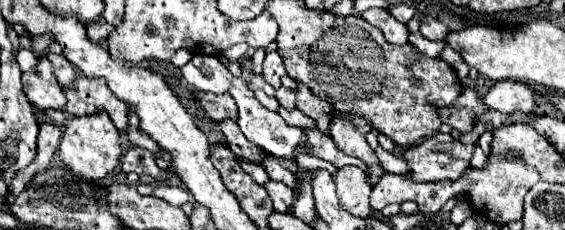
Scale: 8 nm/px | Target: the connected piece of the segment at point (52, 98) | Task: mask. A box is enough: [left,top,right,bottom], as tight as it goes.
[23,56,65,110]

